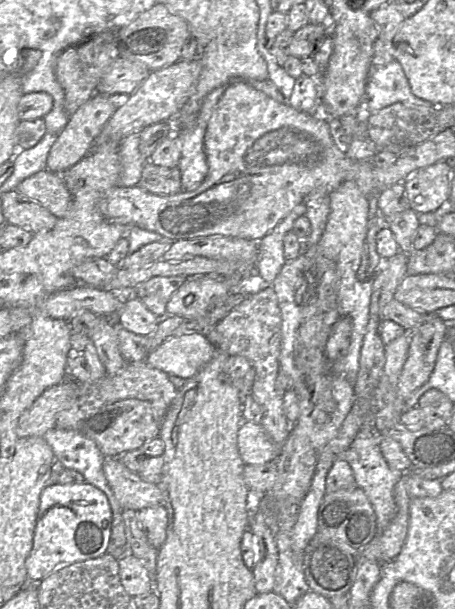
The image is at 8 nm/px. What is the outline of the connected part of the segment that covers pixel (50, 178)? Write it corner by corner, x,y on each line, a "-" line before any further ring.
43,170
23,180
17,190
38,201
58,219
65,218
72,209
72,196
60,174

